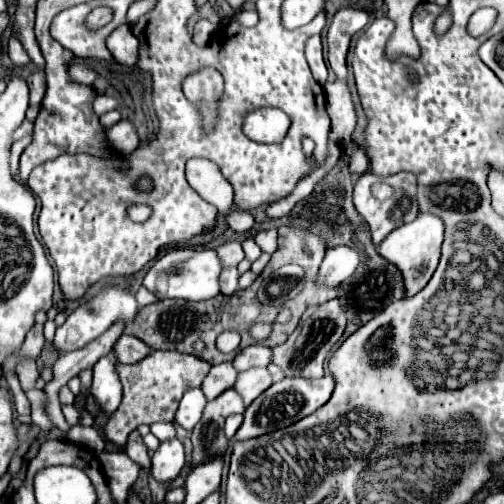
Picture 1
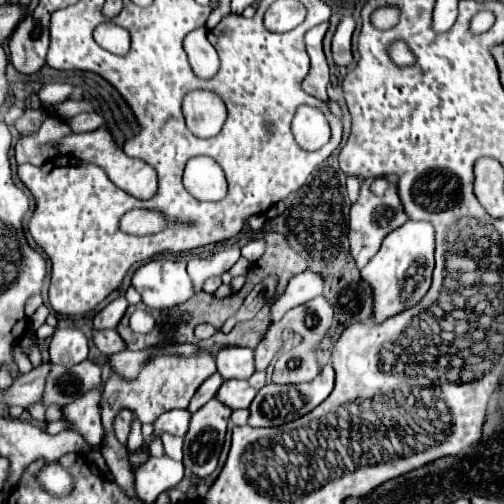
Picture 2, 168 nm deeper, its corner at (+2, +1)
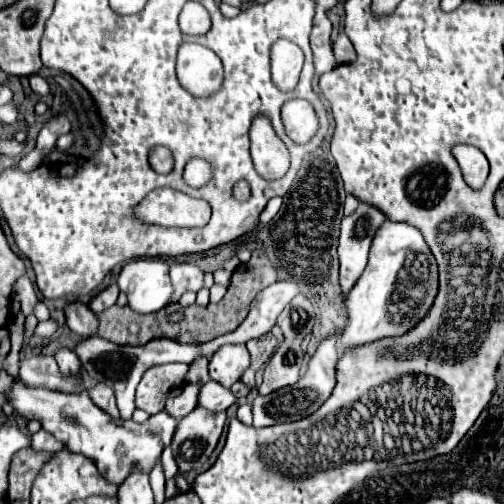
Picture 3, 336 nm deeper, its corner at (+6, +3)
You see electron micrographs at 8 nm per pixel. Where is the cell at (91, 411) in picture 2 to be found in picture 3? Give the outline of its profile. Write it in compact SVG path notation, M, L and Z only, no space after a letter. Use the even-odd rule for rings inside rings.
M18 383L8 391L8 399L10 403L14 403L16 411L22 417L38 419L42 423L42 429L60 439L72 453L82 453L84 457L90 457L98 465L98 471L104 473L104 477L116 485L120 485L134 471L150 473L162 449L172 443L178 425L176 419L166 411L152 415L146 423L116 423L112 417L108 417L102 409L98 409L92 403L88 391L82 391L80 395L64 395L46 389L22 387L22 383Z

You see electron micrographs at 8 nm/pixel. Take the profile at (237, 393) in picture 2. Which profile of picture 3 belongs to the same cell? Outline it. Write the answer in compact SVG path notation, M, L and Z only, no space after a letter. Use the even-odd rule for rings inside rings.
M208 381L202 385L202 393L198 397L198 405L210 409L210 411L226 411L230 405L236 403L236 395L216 381Z

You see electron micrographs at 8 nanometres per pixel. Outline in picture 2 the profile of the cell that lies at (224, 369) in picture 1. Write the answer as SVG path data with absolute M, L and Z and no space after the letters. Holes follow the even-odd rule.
M214 373L210 379L206 379L206 383L202 383L202 385L198 387L198 391L194 393L194 399L190 401L188 411L194 413L194 411L198 411L204 403L208 403L208 401L216 395L216 391L218 391L220 385L222 385L222 377L220 377L218 373Z

